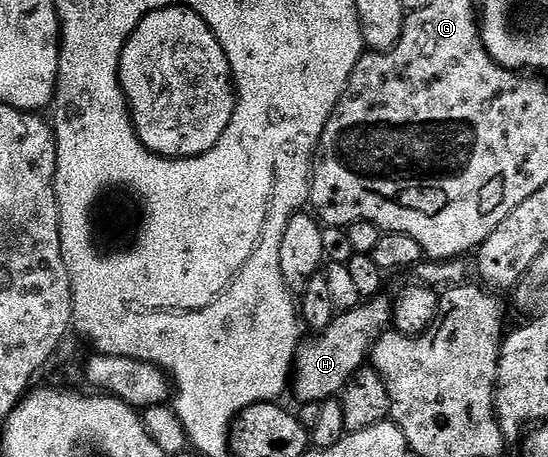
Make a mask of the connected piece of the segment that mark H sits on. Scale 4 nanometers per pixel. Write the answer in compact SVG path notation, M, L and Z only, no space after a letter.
M383 294L377 298L367 299L353 308L335 316L327 328L301 345L294 358L292 373L292 392L302 404L318 403L335 399L346 384L356 374L356 370L367 363L374 343L392 324L392 300Z

